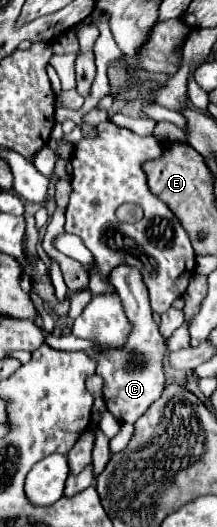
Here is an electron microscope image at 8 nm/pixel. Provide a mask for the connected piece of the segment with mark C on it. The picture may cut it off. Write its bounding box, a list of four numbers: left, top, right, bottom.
[45,266,167,424]

